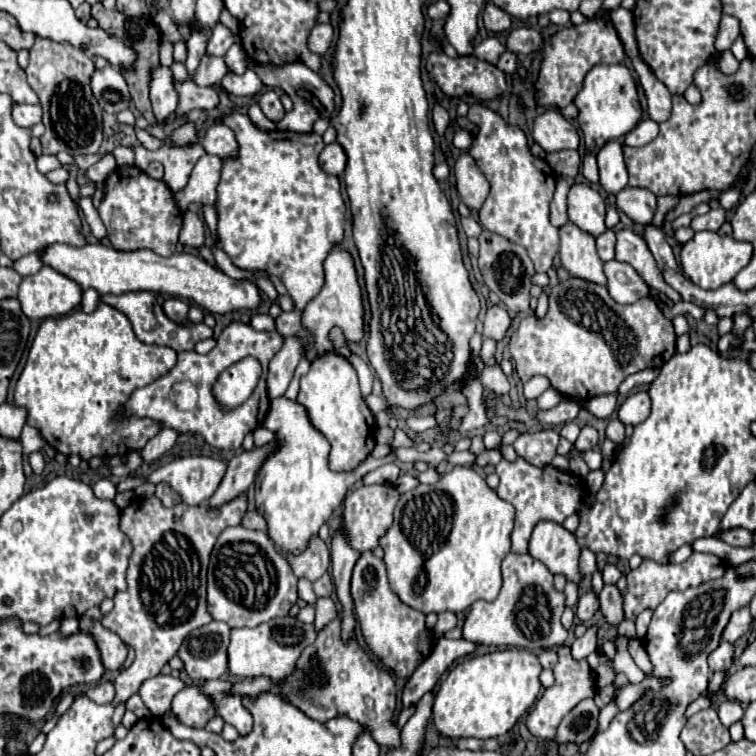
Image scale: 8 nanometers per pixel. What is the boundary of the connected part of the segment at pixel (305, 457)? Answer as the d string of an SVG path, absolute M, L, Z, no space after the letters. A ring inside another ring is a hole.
M276 398L270 402L270 412L264 426L276 434L280 448L264 462L256 476L256 510L264 516L268 524L266 534L282 556L302 554L308 548L310 538L318 534L320 526L342 504L346 492L370 471L396 460L392 451L383 459L369 456L348 474L330 470L328 440L310 424L306 410L298 402L286 398Z

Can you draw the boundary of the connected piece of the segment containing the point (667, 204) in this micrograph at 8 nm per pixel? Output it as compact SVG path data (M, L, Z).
M660 196L658 198L658 210L656 210L656 216L654 216L654 224L662 224L664 214L668 210L672 210L676 204L678 204L678 198L676 196Z

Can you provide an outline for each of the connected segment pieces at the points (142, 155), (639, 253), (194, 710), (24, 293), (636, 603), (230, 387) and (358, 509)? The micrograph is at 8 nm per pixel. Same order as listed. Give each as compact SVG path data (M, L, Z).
M142 144L134 148L134 165L140 170L146 170L152 160L158 160L164 166L164 182L172 192L182 190L188 184L188 174L192 172L194 164L206 154L200 144L192 144L186 148L170 146L158 150L146 150Z
M626 228L620 230L616 234L616 260L630 264L644 278L644 282L648 284L650 290L666 294L674 304L680 302L680 294L664 282L662 272L658 270L656 260L652 256L652 252L648 250L642 236L638 236Z
M198 684L186 686L176 694L176 698L172 700L172 712L178 716L180 722L194 728L204 728L210 718L218 716L216 704L212 702L212 698L202 694Z
M44 266L36 276L22 280L18 300L28 318L52 318L78 308L82 292L84 290L72 278Z
M692 552L692 556L680 564L656 564L652 560L642 560L642 564L636 570L628 572L628 590L624 594L626 618L636 618L646 608L654 610L672 590L686 590L690 586L698 586L702 582L720 578L724 570L726 564L718 556L702 554L702 552Z
M242 358L224 370L212 386L212 394L218 406L226 412L244 404L254 392L260 372L260 362L256 362L256 358Z
M374 484L374 486L362 486L352 490L344 500L344 514L346 514L346 528L350 536L350 544L358 552L374 550L378 546L378 538L386 534L388 526L392 526L392 512L398 502L400 494L390 484Z

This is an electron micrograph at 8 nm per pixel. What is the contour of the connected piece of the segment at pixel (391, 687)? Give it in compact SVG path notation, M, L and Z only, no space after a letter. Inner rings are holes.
M340 616L328 622L322 630L318 630L318 638L302 652L294 672L288 678L284 678L282 682L274 682L266 676L244 678L240 682L234 682L230 690L230 694L248 698L258 698L262 692L272 692L284 698L284 702L290 702L316 722L328 722L336 714L348 716L372 728L372 738L380 746L400 746L400 730L394 726L396 682L390 670L378 668L378 664L360 648L356 638L342 638Z

